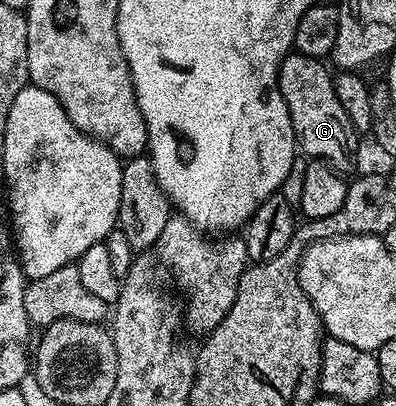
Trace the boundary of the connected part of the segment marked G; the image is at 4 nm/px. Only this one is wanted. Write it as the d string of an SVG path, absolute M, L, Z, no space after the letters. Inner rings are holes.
M295 51L289 53L280 64L280 90L290 111L290 123L294 127L299 152L305 158L327 161L333 169L345 171L352 165L358 132L351 125L345 108L339 103L333 74L328 73L329 66L324 64L319 57Z

